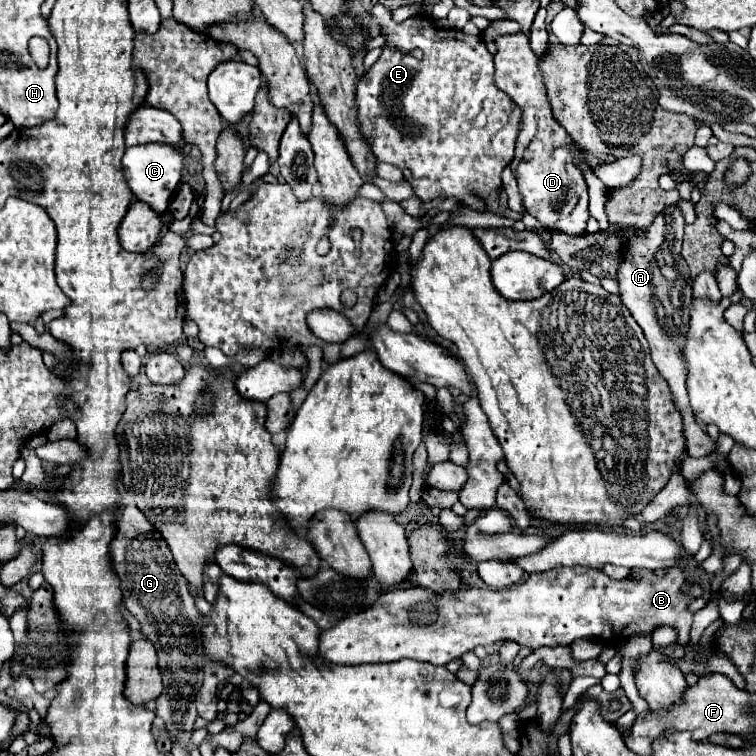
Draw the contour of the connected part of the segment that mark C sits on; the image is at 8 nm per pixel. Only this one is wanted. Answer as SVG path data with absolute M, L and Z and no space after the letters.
M147 145L147 147L127 147L123 155L123 173L129 183L129 189L133 195L151 205L153 211L165 213L169 207L169 199L181 179L181 169L183 169L183 159L185 155L175 149L175 147L163 147L163 145Z

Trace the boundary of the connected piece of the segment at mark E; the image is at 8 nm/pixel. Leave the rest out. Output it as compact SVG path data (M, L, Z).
M383 5L375 7L373 15L383 27L381 31L387 37L387 45L403 47L403 53L385 49L379 61L361 75L357 83L359 125L373 155L383 163L397 165L423 203L437 197L455 197L477 213L503 215L499 209L501 171L513 161L515 139L519 133L519 107L515 107L515 103L511 103L511 99L507 99L507 95L493 83L493 55L487 51L485 41L455 29L451 29L451 37L443 39L441 31L435 29L429 19L419 15L395 23L391 11Z

